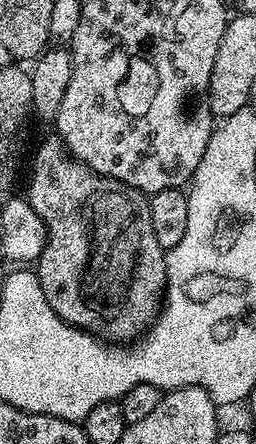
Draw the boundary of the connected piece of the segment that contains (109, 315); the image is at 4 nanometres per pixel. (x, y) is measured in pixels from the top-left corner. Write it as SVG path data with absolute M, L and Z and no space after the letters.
M50 134L37 148L33 156L33 169L29 172L29 193L27 199L35 214L42 219L48 232L48 240L42 254L35 261L35 271L39 282L43 286L43 294L55 310L55 314L64 324L71 324L74 328L90 333L105 342L132 342L148 329L149 325L157 319L161 310L165 295L165 253L166 249L159 246L155 238L155 230L151 230L151 210L149 209L149 196L140 192L138 188L127 186L115 178L107 178L95 170L91 170L86 164L72 159L65 151L65 143L56 135Z

